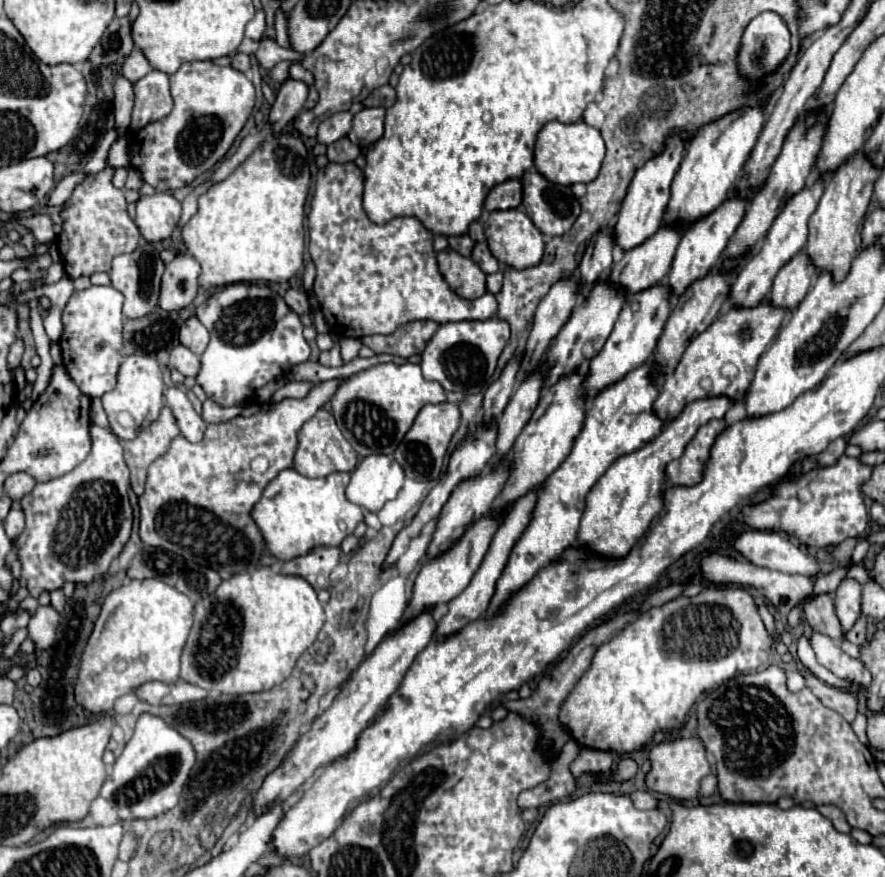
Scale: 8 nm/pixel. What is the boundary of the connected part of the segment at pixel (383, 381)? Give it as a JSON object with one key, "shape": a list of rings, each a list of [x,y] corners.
{"shape":[[[376,364],[350,376],[334,394],[330,408],[334,420],[346,440],[360,456],[386,454],[390,456],[402,442],[404,434],[410,430],[420,408],[426,404],[446,402],[446,390],[422,376],[420,364]]]}

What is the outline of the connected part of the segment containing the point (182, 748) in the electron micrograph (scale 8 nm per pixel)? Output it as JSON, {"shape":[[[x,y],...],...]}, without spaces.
{"shape":[[[142,714],[130,742],[116,758],[108,782],[102,786],[102,798],[112,802],[120,820],[152,818],[172,810],[194,766],[194,748],[162,718]]]}

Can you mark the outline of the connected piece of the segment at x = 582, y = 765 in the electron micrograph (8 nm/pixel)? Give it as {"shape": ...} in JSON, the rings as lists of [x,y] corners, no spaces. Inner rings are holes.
{"shape":[[[584,748],[580,752],[580,756],[570,766],[570,770],[576,778],[580,778],[584,772],[604,772],[604,774],[608,774],[610,768],[612,768],[612,758],[610,758],[608,752],[588,750],[588,748]]]}

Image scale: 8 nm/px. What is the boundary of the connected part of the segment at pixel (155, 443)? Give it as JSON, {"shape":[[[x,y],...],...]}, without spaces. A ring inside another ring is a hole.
{"shape":[[[164,406],[160,412],[160,418],[156,422],[152,422],[148,428],[144,428],[132,442],[122,442],[124,458],[130,468],[132,490],[136,492],[136,496],[142,496],[142,492],[144,492],[146,468],[170,448],[170,442],[178,434],[180,432],[178,432],[176,420],[174,420],[170,408]]]}

